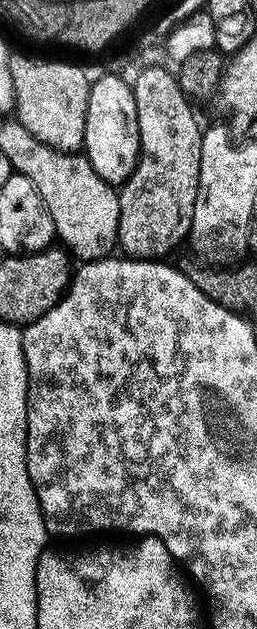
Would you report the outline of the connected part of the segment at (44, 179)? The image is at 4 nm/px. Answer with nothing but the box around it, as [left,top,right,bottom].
[16,136,120,263]

